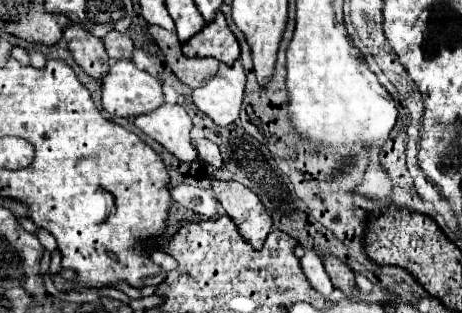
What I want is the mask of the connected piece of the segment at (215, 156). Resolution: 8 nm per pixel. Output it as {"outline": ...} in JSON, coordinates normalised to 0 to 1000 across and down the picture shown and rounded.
{"outline":[[[435,444],[426,457],[426,482],[431,482],[431,508],[461,527],[461,534],[483,534],[483,514],[478,514],[478,489],[474,489],[474,470],[465,457],[457,457],[452,444]]]}

